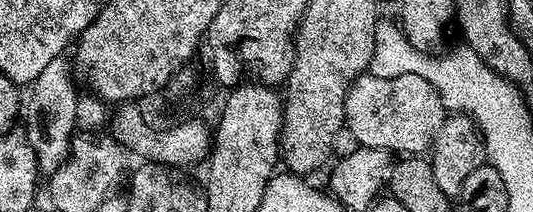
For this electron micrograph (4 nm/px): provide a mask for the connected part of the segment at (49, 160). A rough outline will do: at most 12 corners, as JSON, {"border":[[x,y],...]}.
{"border":[[57,66],[30,82],[19,113],[38,169],[65,161],[77,128]]}

